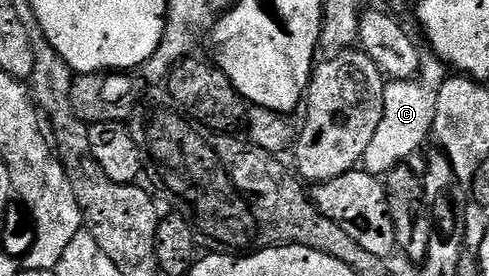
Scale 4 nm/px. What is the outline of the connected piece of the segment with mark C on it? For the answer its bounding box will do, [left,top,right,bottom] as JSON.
[361,61,448,176]

